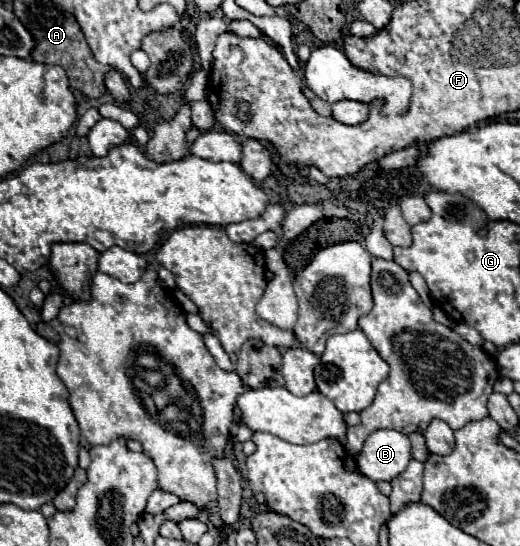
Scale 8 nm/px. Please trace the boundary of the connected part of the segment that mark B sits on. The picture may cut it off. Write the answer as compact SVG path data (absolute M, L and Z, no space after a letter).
M376 430L372 432L356 460L358 470L370 480L392 480L402 474L412 460L410 440L398 430Z

